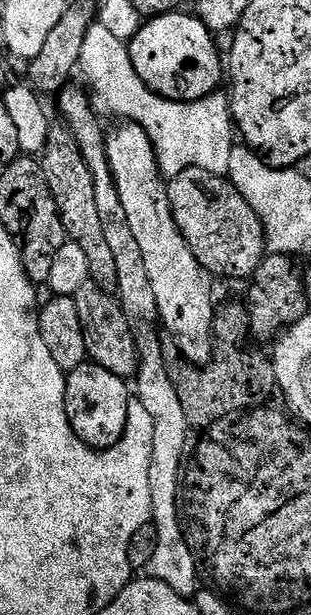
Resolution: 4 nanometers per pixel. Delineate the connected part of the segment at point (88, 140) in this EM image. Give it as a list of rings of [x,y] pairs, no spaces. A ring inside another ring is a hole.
[[[68,86],[58,93],[59,112],[63,115],[62,123],[73,134],[73,138],[77,138],[77,146],[93,174],[93,190],[97,193],[101,226],[105,229],[105,238],[111,247],[113,259],[117,261],[117,299],[133,330],[135,345],[139,348],[139,370],[133,380],[133,392],[141,406],[145,406],[145,410],[153,414],[153,458],[149,462],[149,494],[151,519],[157,530],[157,551],[153,554],[149,576],[150,579],[165,582],[165,586],[177,590],[177,594],[191,598],[200,591],[201,573],[189,550],[187,539],[183,536],[183,524],[179,520],[179,490],[187,454],[187,415],[181,406],[181,398],[177,398],[177,386],[173,386],[173,378],[169,378],[169,370],[165,366],[164,337],[161,335],[153,282],[149,282],[139,243],[133,230],[129,228],[125,206],[121,206],[121,194],[117,194],[107,157],[107,136],[99,125],[100,113],[92,97],[82,87],[75,87]]]

